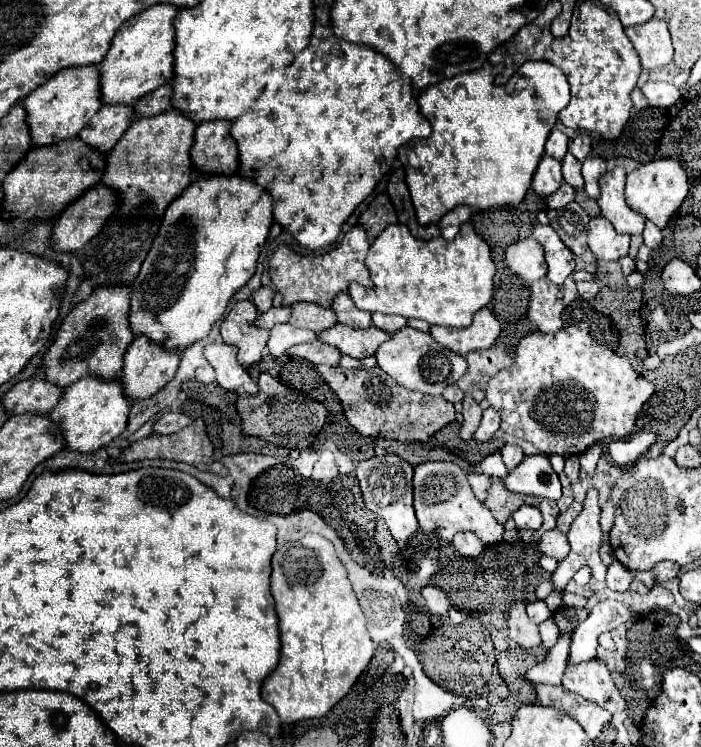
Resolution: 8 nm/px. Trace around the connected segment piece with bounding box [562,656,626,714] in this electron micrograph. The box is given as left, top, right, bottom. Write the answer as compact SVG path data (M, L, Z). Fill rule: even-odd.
M598 656L568 666L562 676L562 686L590 702L596 702L610 714L618 714L626 710L626 700L620 696L618 688L614 686L606 660Z

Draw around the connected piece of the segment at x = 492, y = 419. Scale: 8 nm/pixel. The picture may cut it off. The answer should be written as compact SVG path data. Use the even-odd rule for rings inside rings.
M488 408L488 410L484 410L482 422L480 422L474 438L478 442L488 442L498 428L500 428L500 416L498 416L498 412L494 408Z

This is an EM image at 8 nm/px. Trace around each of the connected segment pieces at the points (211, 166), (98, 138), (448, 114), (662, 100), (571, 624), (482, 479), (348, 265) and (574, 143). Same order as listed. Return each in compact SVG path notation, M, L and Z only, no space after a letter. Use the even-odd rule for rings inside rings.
M204 122L196 128L190 160L200 174L228 176L238 170L236 142L230 136L230 122Z
M102 106L98 114L80 130L78 138L106 156L116 142L122 138L122 134L128 130L132 118L132 108L130 106Z
M524 62L514 78L500 86L494 84L492 68L480 68L422 90L418 106L432 124L432 134L412 144L406 164L406 184L418 222L436 224L460 204L482 210L520 204L558 112L568 100L568 80L550 62Z
M648 80L642 86L642 92L646 94L648 104L660 106L660 108L672 106L680 98L680 90L674 84L670 84L670 82L652 82L652 80Z
M562 606L560 610L554 612L554 622L560 628L560 634L568 634L572 632L572 628L576 628L584 618L586 618L586 610L584 608L574 608L574 606Z
M470 473L468 481L472 487L475 496L481 501L485 502L486 490L491 486L491 478L486 474Z
M358 224L350 232L346 232L344 240L330 250L328 254L318 256L300 256L292 252L288 246L278 246L276 252L270 258L270 280L276 286L276 290L284 296L282 306L292 306L296 302L314 302L324 308L332 306L332 300L338 292L346 292L350 282L358 282L366 288L372 288L372 280L368 276L368 268L364 264L364 256L370 248L370 242L366 240L364 228Z
M578 134L568 144L568 152L580 162L584 162L584 158L590 156L590 150L592 150L592 146L590 146L590 136L588 134Z

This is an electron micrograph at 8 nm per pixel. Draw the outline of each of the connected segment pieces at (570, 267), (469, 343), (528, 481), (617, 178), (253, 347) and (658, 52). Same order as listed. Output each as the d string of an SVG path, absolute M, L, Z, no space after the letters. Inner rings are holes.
M536 224L532 236L544 246L548 278L554 284L564 282L574 272L574 254L564 246L564 242L558 238L558 234L550 226Z
M482 308L476 312L476 316L468 328L432 326L430 334L448 350L452 350L460 356L466 356L472 350L490 348L500 334L500 322L492 316L490 308Z
M542 454L526 456L514 470L503 479L507 489L524 495L560 500L560 480L552 470L550 460Z
M616 166L614 170L606 172L600 178L600 196L596 202L602 210L602 216L612 222L616 232L642 234L646 218L634 212L624 202L624 182L626 182L626 172L622 166Z
M236 302L220 326L224 342L238 346L240 364L246 368L262 358L268 342L268 330L254 326L256 316L258 310L252 302Z
M650 18L646 24L626 28L626 36L632 40L642 68L654 70L672 62L672 40L668 32L668 24L658 18Z

